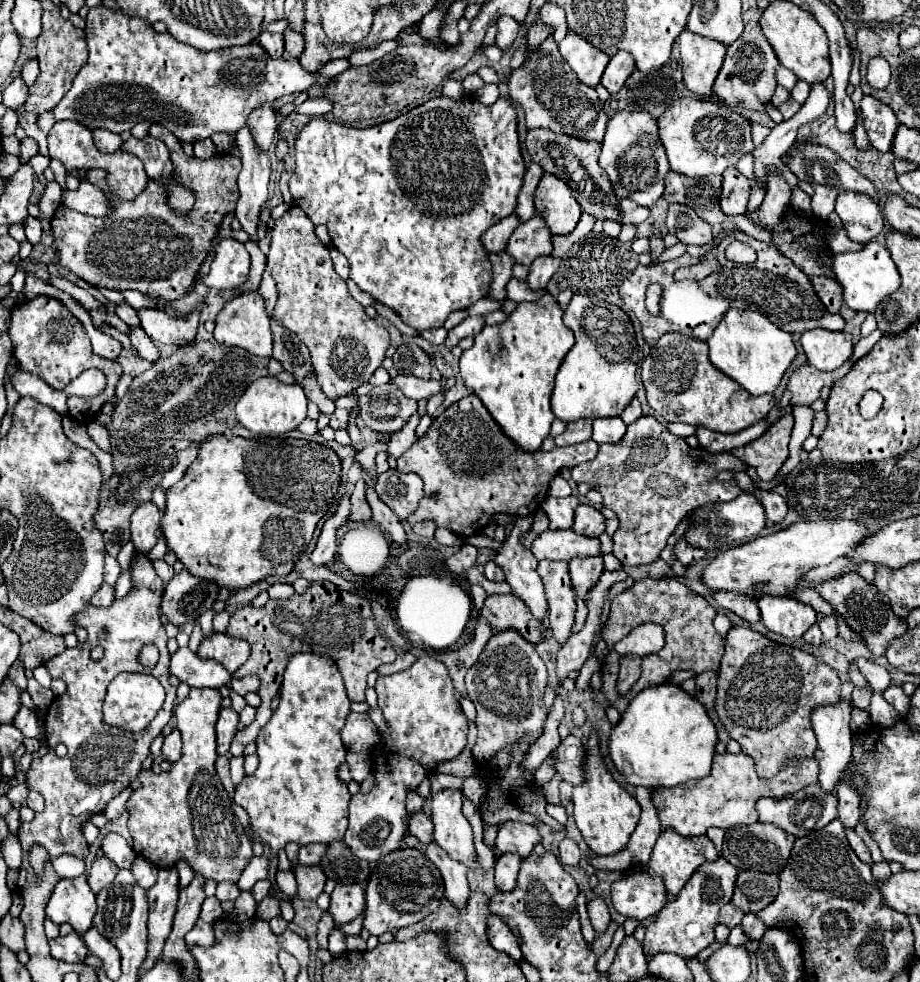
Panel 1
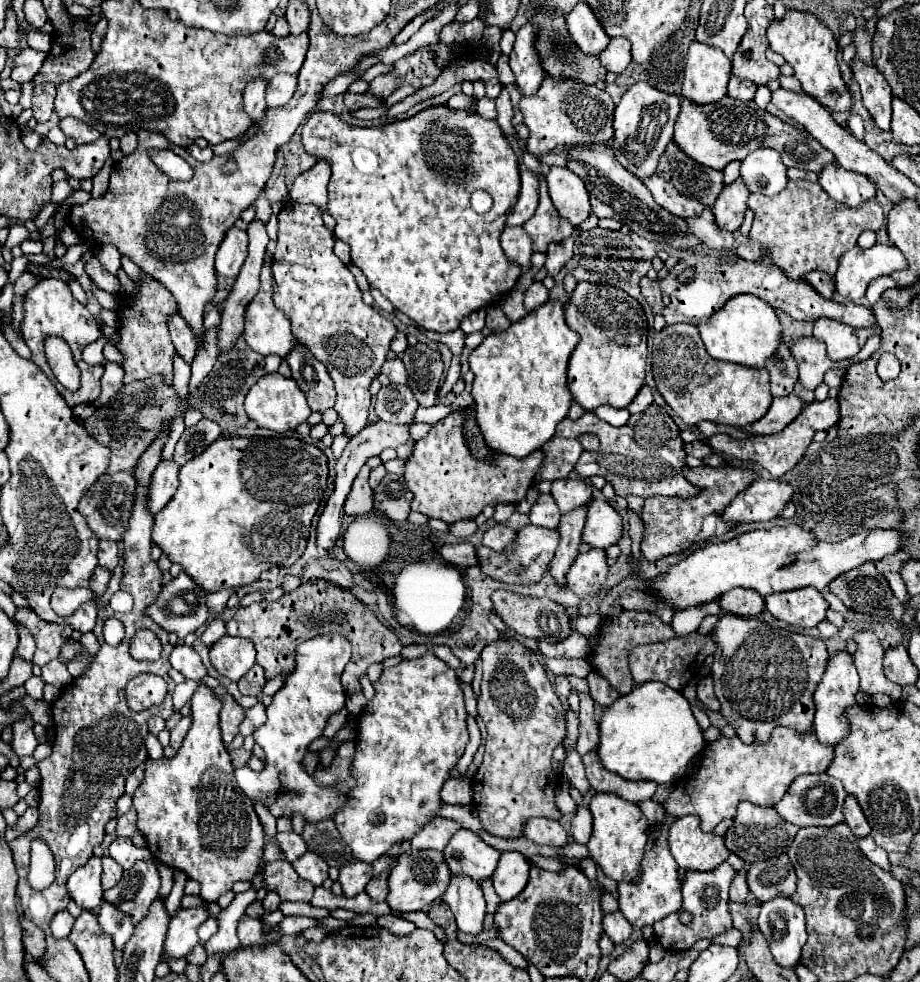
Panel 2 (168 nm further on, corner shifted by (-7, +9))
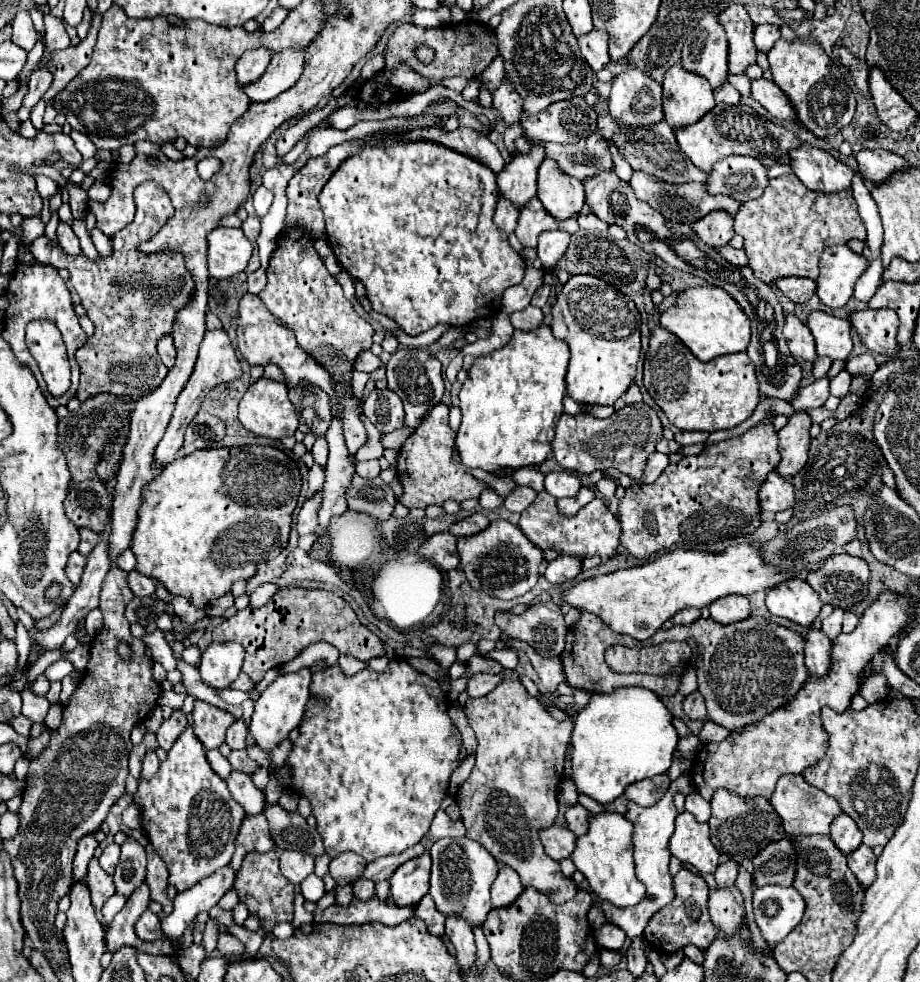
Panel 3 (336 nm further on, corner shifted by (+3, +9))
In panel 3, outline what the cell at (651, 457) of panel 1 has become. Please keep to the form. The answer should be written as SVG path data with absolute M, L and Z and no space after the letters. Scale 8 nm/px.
M640 402L622 410L616 410L610 418L598 420L590 414L568 416L562 414L556 424L556 436L552 440L552 454L556 462L574 474L592 474L596 468L616 468L632 480L640 480L648 462L648 456L656 452L656 442L662 440L662 422L656 412Z

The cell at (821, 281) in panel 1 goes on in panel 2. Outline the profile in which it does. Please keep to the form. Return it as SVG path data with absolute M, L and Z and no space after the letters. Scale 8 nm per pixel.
M808 272L808 274L804 274L802 280L808 282L814 290L818 290L822 298L832 298L832 294L834 294L834 278L832 276L822 274L822 272Z

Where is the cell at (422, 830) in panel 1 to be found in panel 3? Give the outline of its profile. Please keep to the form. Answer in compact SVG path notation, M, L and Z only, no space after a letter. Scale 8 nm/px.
M438 810L426 838L430 842L436 842L446 836L466 836L466 826L462 820L450 820L444 810Z

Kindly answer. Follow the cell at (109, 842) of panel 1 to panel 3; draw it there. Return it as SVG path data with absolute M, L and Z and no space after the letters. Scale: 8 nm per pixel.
M110 844L104 848L102 856L100 856L100 866L108 872L108 874L114 874L114 868L120 860L120 846L118 844Z

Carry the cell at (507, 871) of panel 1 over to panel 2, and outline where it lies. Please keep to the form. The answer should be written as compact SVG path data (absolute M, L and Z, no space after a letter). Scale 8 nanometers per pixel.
M504 852L492 876L492 884L502 902L516 898L528 884L530 864L520 852Z

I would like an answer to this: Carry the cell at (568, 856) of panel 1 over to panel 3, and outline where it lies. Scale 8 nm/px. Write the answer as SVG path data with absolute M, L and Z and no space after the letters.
M580 804L568 808L568 812L566 812L566 828L570 832L574 832L576 836L586 834L588 832L588 816L590 816L590 812Z

